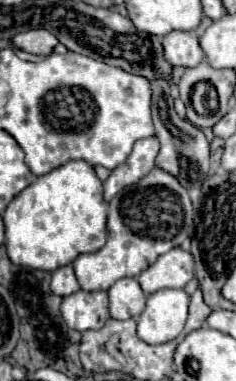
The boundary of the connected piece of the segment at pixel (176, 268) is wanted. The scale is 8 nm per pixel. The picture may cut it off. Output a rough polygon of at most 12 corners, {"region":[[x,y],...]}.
{"region":[[175,247],[137,281],[145,295],[193,279],[191,253]]}

